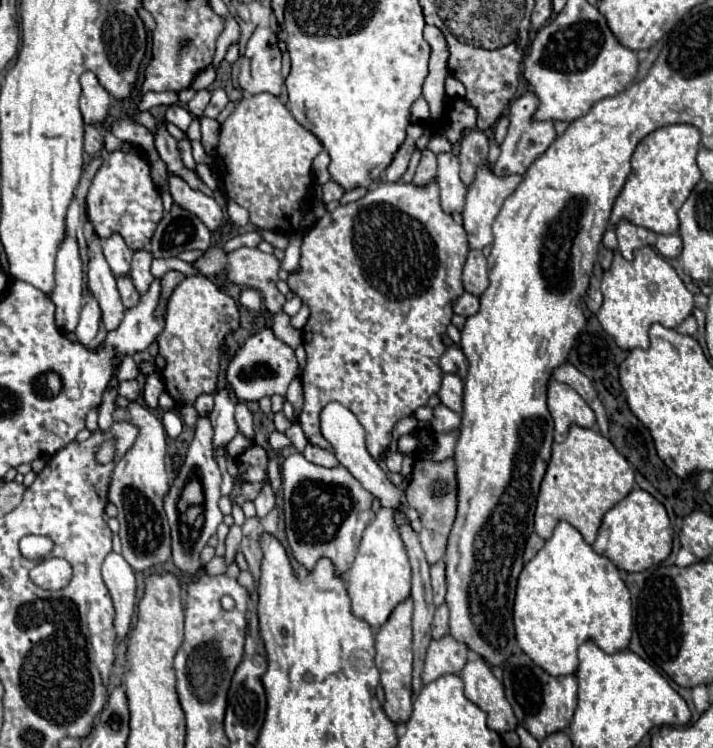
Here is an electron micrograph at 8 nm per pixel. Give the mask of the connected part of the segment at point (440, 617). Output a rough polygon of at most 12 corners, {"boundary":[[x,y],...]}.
{"boundary":[[436,608],[432,638],[448,634],[448,608]]}

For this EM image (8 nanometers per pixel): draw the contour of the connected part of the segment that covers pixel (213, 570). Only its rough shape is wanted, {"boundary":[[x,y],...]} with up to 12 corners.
{"boundary":[[214,556],[204,572],[208,576],[218,576],[226,572],[224,558]]}

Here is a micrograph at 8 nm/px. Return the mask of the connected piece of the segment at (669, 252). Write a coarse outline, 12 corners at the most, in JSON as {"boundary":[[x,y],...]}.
{"boundary":[[678,234],[658,236],[656,250],[664,258],[678,258],[682,240]]}

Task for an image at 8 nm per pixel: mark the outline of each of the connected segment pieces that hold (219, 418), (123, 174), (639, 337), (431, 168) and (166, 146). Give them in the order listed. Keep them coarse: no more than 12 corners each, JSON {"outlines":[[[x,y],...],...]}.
{"outlines":[[[228,390],[214,396],[208,416],[214,450],[226,448],[238,432]],[[108,154],[86,208],[98,238],[144,250],[164,214],[148,160]],[[650,246],[616,252],[596,316],[622,350],[646,350],[654,322],[694,308]],[[422,152],[412,178],[414,186],[428,186],[436,180],[436,156]],[[166,120],[158,122],[158,154],[168,172],[182,176],[192,188],[212,196],[192,170],[184,168],[176,140],[166,130]]]}

